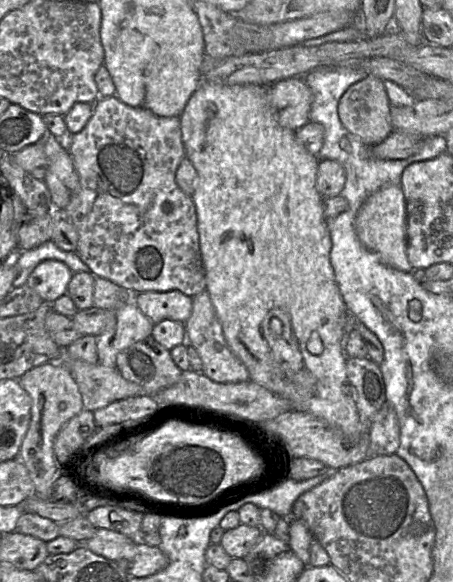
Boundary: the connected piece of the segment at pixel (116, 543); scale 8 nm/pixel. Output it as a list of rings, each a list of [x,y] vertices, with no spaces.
[[[99,528],[92,538],[78,544],[108,560],[117,561],[126,556],[133,543],[133,539],[124,534]]]

